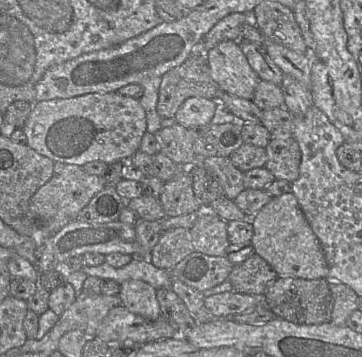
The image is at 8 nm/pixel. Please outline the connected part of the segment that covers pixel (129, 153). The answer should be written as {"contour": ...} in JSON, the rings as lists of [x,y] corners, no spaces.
{"contour":[[[119,92],[89,93],[32,104],[29,117],[21,129],[27,138],[26,145],[55,163],[83,167],[93,161],[108,165],[128,162],[139,150],[147,132],[146,112],[139,100]]]}

